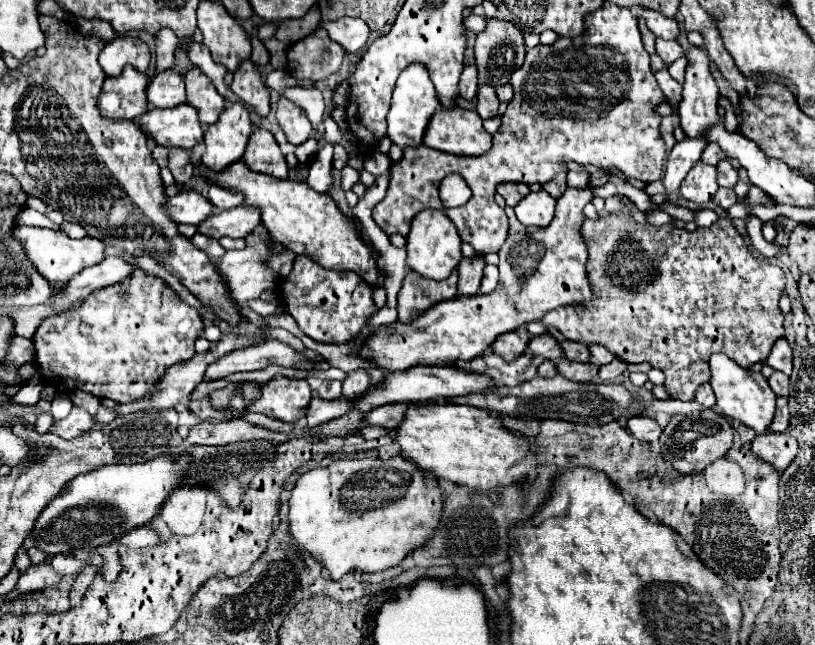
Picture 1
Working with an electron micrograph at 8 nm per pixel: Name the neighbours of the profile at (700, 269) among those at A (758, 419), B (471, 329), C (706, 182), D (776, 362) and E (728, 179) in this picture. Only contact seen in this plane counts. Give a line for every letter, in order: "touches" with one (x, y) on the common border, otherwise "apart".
A: touches (725, 355)
B: touches (588, 276)
C: apart
D: touches (772, 347)
E: apart

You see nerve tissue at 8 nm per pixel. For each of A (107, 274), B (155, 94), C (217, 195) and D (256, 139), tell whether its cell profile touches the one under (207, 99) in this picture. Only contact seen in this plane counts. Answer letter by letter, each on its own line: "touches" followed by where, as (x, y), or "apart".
A: apart
B: touches (184, 89)
C: apart
D: apart

